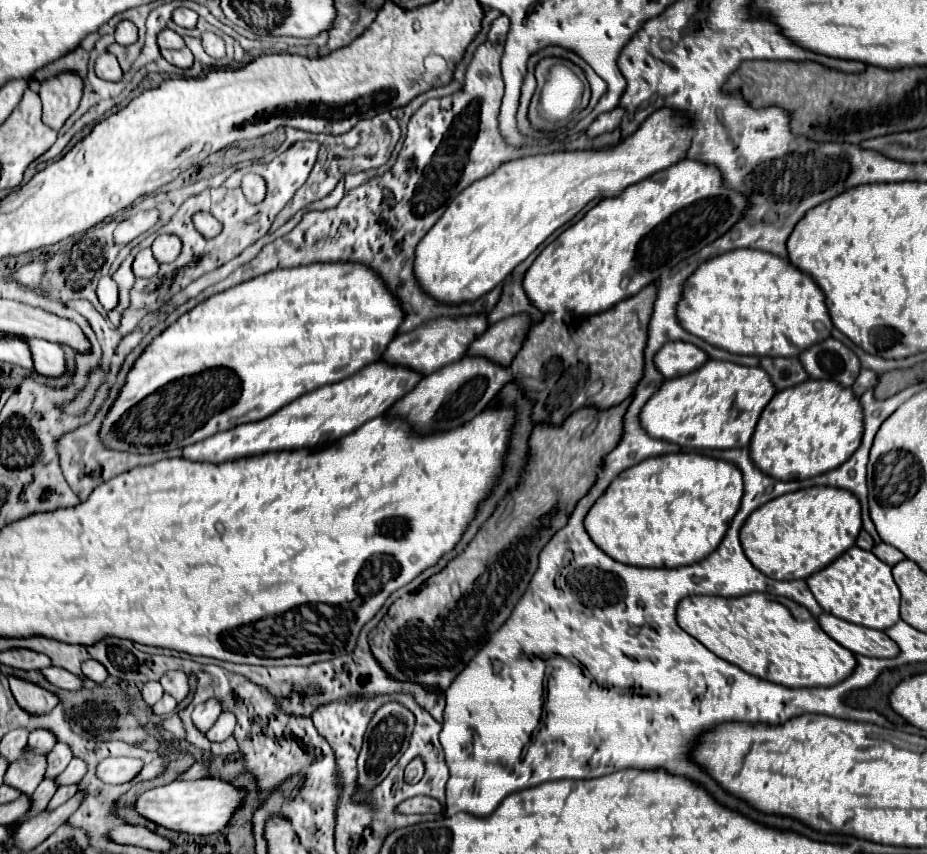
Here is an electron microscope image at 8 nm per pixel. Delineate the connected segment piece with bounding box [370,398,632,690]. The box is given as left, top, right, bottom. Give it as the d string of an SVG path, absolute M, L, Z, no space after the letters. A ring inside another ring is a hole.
M632 398L608 410L584 406L572 412L560 426L540 424L532 430L530 462L520 486L500 502L492 518L486 520L476 538L458 558L454 558L440 574L432 576L418 592L408 594L406 600L398 598L390 606L384 620L370 632L372 654L390 676L434 686L438 690L446 690L452 684L452 680L464 670L480 646L484 646L488 638L508 620L538 568L540 550L560 528L566 526L572 508L576 508L576 502L580 502L580 498L584 498L584 494L588 494L588 490L592 490L596 484L604 456L610 454L614 446L618 446L624 434L624 414L630 402ZM454 582L458 584L458 596L452 594Z

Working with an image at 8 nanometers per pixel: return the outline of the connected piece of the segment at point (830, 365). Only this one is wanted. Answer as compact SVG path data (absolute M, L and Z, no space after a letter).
M826 338L824 342L804 350L800 362L810 378L830 378L842 386L852 386L860 374L860 360L836 338Z

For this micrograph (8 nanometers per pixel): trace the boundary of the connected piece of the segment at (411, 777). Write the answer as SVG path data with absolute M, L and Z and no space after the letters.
M414 758L406 766L406 770L404 770L404 780L410 782L410 784L414 784L414 782L418 782L422 778L422 774L424 774L424 762L422 762L422 758Z

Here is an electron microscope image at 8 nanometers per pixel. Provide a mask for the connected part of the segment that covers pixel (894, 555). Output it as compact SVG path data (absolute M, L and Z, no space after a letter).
M878 544L872 548L872 552L882 560L886 562L888 566L896 566L900 560L904 560L904 554L900 554L900 550L892 548L890 544Z

